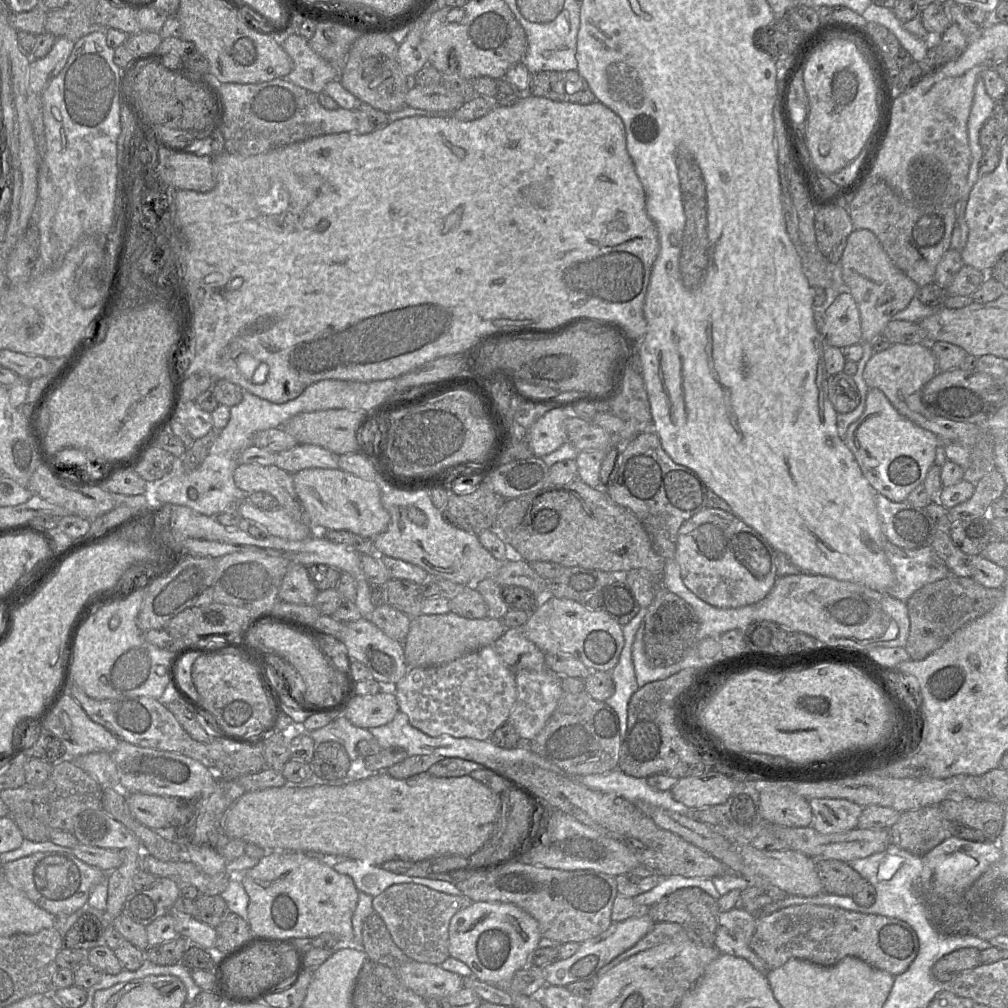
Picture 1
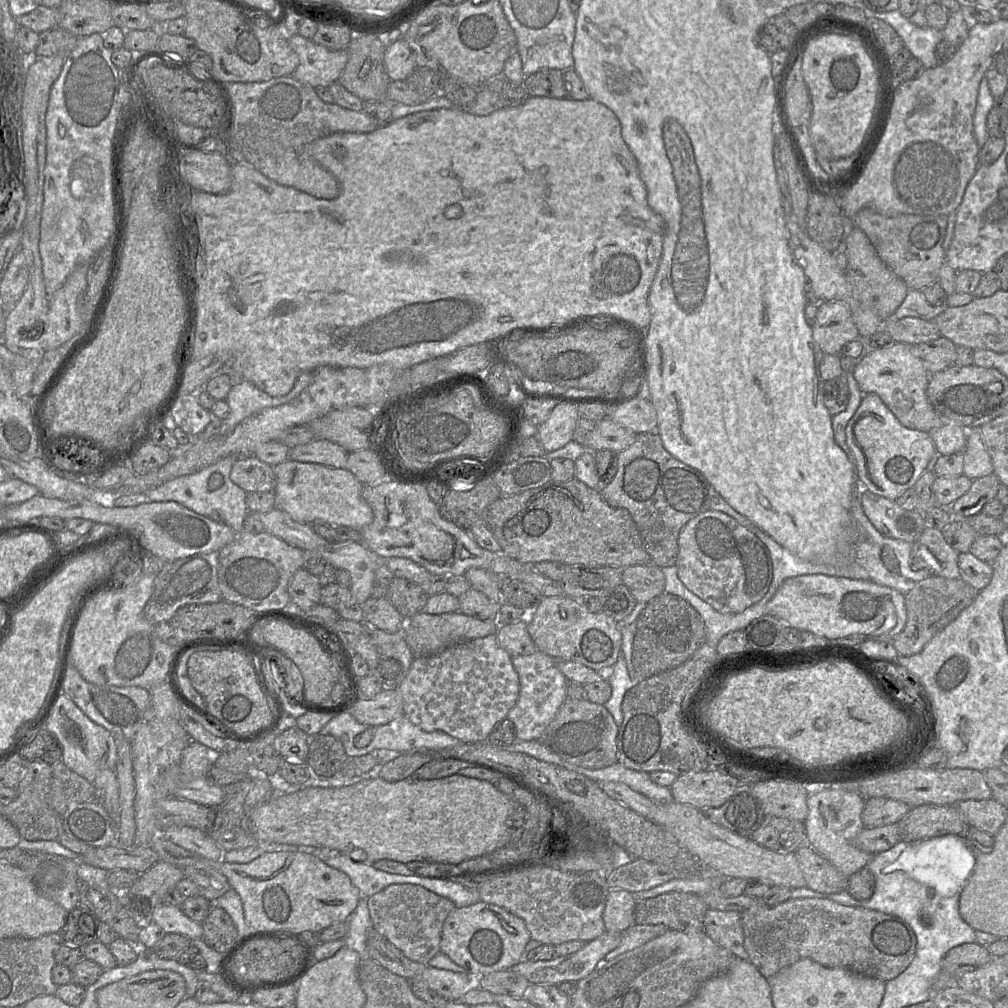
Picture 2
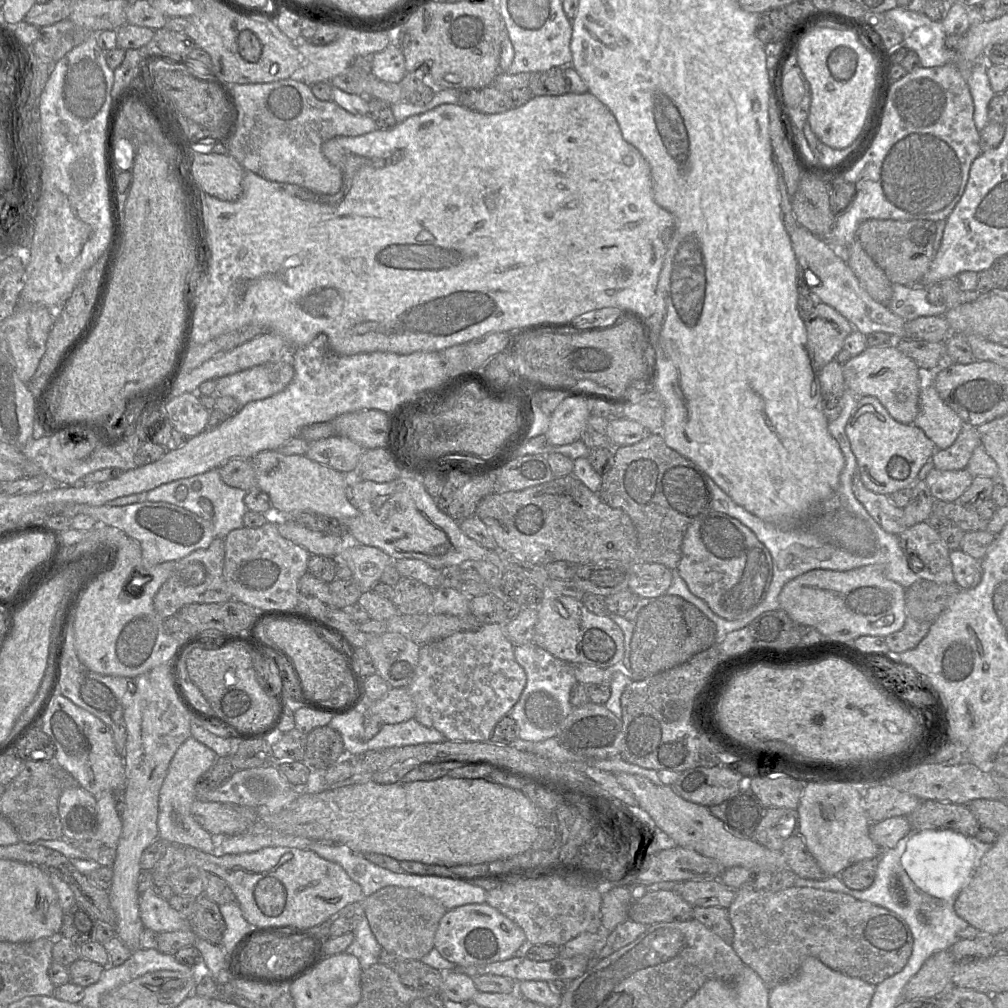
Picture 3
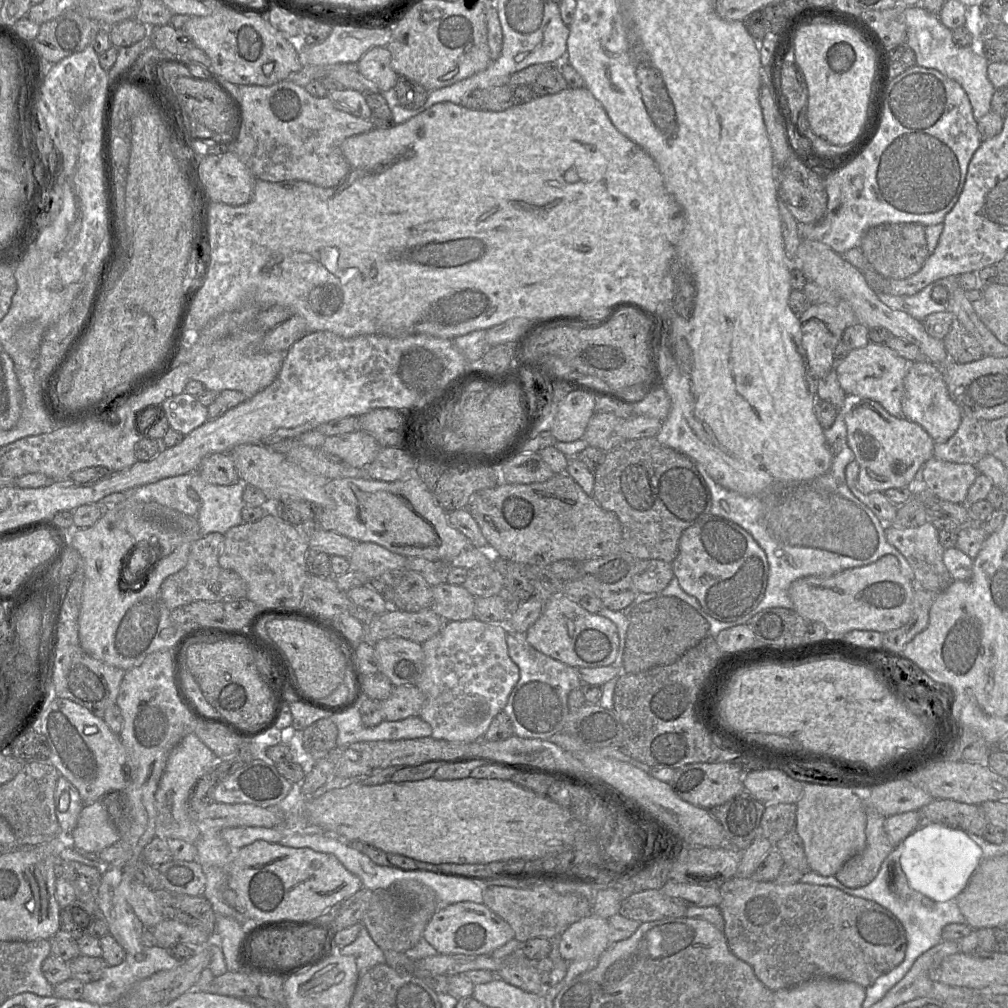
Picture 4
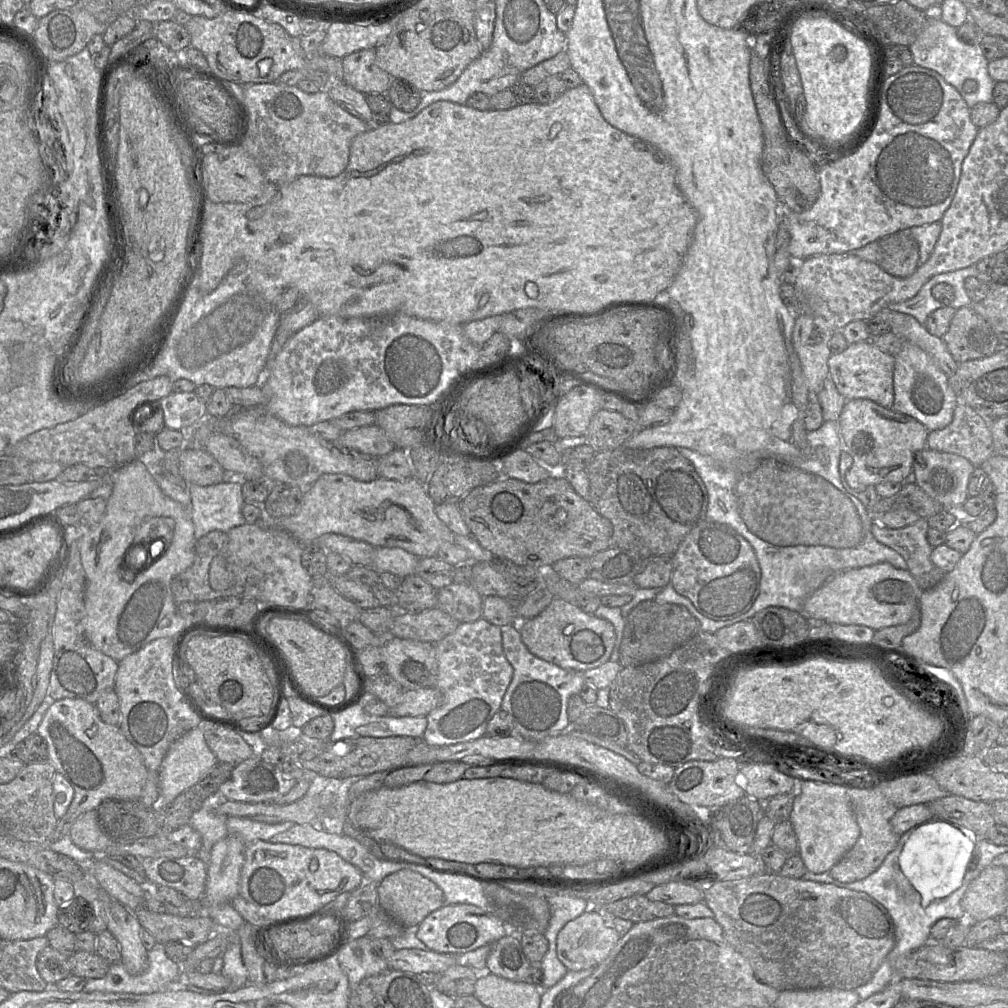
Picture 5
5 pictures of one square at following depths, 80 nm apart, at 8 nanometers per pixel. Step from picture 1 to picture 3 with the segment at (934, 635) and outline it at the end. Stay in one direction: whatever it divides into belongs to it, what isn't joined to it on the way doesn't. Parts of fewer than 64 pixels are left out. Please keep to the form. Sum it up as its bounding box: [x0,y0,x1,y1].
[885,579,962,653]

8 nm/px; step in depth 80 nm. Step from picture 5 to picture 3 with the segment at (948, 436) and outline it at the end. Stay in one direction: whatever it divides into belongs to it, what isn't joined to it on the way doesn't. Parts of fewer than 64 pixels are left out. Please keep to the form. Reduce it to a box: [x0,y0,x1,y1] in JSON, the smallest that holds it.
[932,423,981,470]

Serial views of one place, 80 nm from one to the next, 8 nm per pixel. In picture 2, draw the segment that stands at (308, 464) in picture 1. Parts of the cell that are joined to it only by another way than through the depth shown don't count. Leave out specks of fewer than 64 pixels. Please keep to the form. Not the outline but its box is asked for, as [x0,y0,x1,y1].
[288,439,349,469]

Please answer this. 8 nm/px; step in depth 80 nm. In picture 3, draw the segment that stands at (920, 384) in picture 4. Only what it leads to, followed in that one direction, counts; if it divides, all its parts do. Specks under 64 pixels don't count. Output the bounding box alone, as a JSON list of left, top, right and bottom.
[913,379,963,449]

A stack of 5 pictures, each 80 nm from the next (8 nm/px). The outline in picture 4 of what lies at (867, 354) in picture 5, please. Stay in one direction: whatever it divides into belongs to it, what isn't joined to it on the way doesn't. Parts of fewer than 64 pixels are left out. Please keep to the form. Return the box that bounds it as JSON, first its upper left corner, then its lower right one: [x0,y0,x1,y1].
[834,342,910,417]

